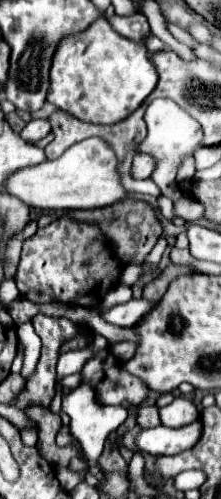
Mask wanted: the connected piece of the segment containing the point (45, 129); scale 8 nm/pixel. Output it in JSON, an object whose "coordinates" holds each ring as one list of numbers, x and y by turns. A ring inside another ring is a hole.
{"coordinates":[[31,120,31,122,27,122,27,126,21,130,21,136,23,136,27,142,35,144,35,142,39,142,41,138,45,138,45,136,49,134,49,130,51,130,51,126,49,126,47,120]]}

